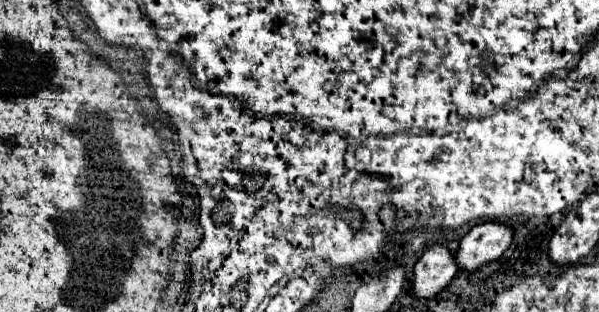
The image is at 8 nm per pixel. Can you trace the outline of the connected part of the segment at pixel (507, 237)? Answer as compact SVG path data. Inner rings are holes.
M499 223L475 225L459 243L455 261L459 269L475 271L495 259L499 259L511 245L511 229Z

